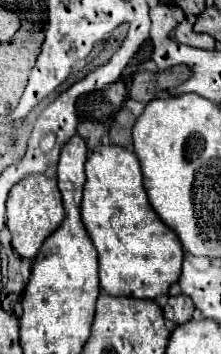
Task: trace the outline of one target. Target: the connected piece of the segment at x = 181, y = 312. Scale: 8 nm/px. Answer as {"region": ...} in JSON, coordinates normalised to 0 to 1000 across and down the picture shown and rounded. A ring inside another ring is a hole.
{"region":[[[842,831],[769,836],[742,864],[742,898],[778,904],[787,915],[851,910],[869,898],[869,881],[878,881],[878,859],[860,853],[860,842]]]}

